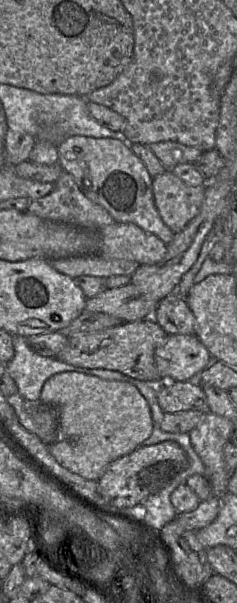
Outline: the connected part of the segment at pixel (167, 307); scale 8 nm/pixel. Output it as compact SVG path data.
M171 293L157 303L152 318L168 335L195 334L195 318L186 301Z

